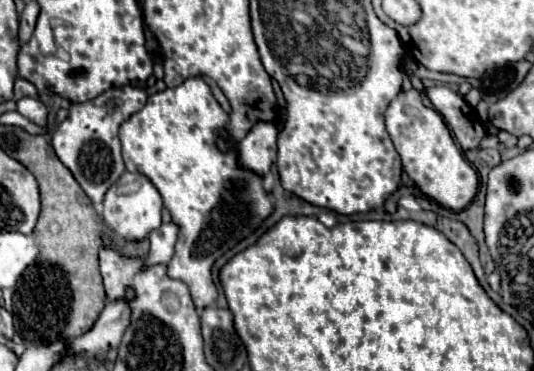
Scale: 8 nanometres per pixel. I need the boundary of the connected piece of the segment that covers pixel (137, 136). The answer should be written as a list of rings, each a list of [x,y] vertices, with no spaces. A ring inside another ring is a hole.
[[[191,77],[179,87],[165,89],[147,99],[145,107],[121,123],[119,139],[123,145],[123,159],[127,171],[143,173],[161,193],[163,205],[169,209],[173,223],[179,225],[179,239],[175,245],[175,255],[167,265],[167,275],[183,281],[193,297],[197,309],[209,307],[217,299],[217,291],[211,279],[211,265],[237,241],[247,237],[253,227],[259,227],[265,217],[271,215],[273,203],[263,189],[263,179],[247,169],[237,165],[237,149],[221,153],[215,139],[219,137],[221,127],[227,125],[227,113],[215,101],[209,85],[201,77]]]

